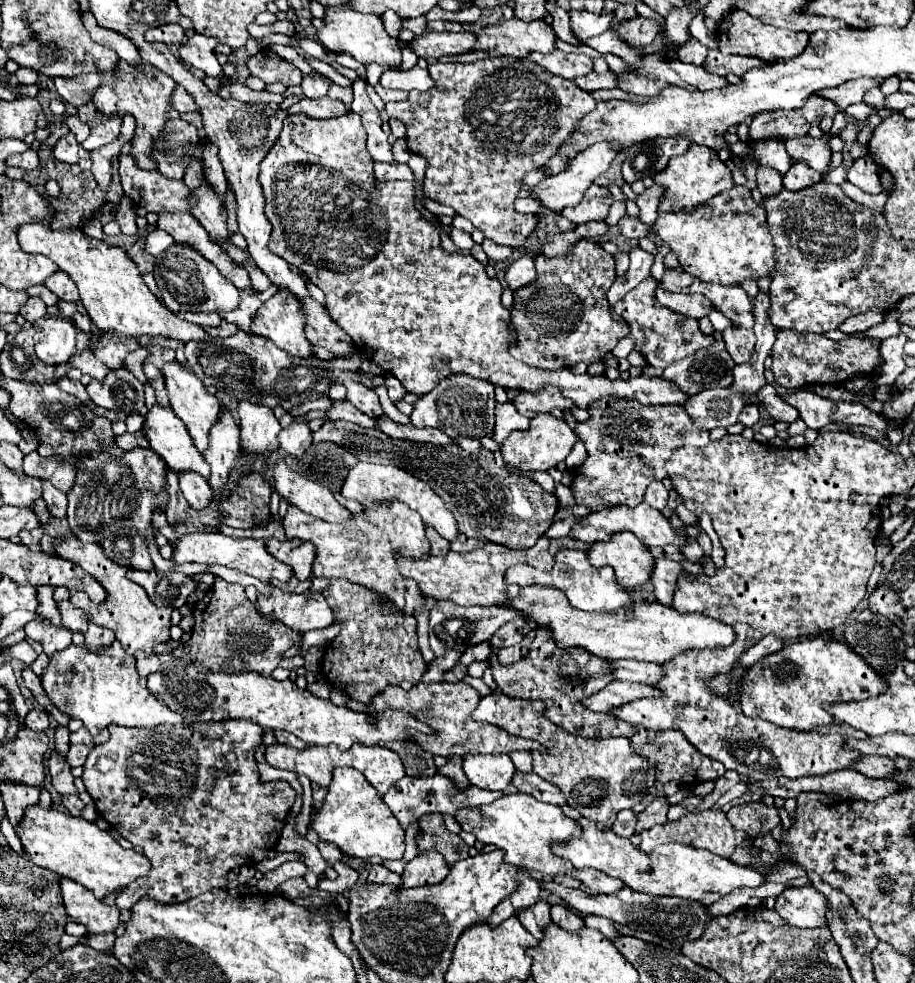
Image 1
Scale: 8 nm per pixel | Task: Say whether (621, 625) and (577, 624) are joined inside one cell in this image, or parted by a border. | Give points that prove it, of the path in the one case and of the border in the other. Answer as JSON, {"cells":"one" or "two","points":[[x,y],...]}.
{"cells":"one","points":[[587,637]]}

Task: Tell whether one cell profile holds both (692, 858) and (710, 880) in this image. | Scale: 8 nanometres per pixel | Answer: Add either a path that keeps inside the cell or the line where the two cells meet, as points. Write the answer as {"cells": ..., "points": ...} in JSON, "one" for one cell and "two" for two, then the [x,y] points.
{"cells":"one","points":[[705,868]]}

